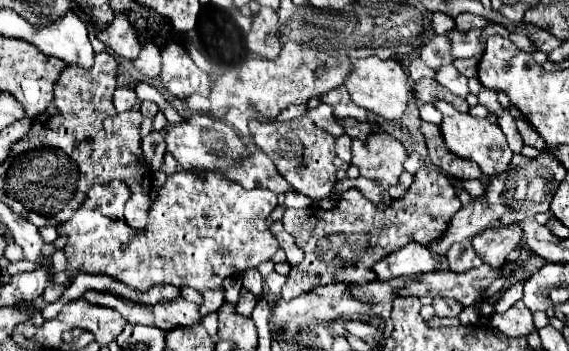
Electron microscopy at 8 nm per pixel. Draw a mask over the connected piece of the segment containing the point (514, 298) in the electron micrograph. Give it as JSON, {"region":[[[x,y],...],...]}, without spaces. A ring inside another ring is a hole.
{"region":[[[517,281],[517,283],[513,283],[511,287],[507,287],[507,289],[503,289],[499,293],[499,299],[493,303],[493,307],[495,307],[497,313],[503,313],[503,311],[507,311],[511,305],[515,305],[521,299],[523,299],[523,283]]]}

